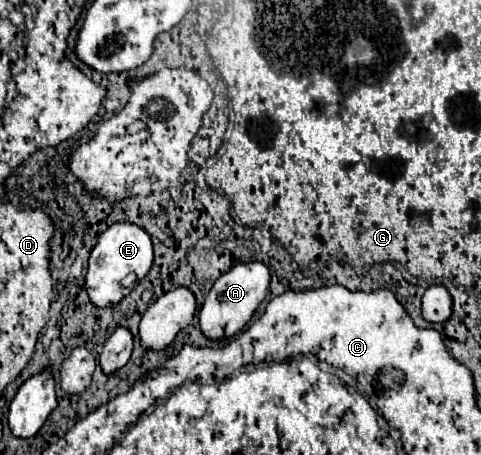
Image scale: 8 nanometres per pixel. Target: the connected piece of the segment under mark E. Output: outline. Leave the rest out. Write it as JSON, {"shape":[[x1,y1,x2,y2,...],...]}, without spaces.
{"shape":[[114,223,110,225,98,239,96,247,90,253,88,273,86,273,86,291,90,301,96,307,108,307,122,301,130,289,122,287,122,279,128,273,136,273,136,277,146,277,152,267,152,241,150,235,134,223]]}

